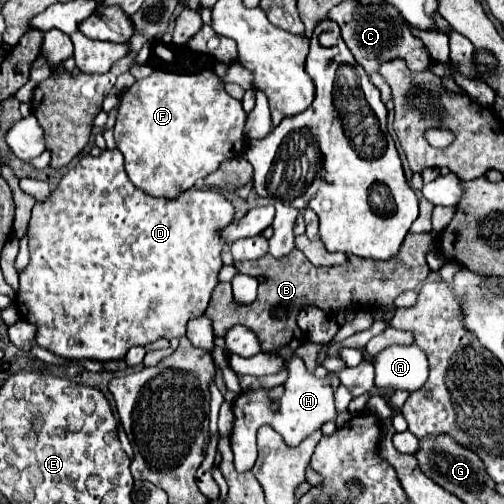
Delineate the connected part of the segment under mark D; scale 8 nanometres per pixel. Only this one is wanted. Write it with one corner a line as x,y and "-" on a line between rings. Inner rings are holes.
106,149
98,157
82,157
80,163
70,169
62,181
54,187
50,197
42,203
38,201
32,209
32,219
28,227
28,247
30,247
30,263
20,273
20,289
16,295
16,307
20,315
38,325
36,343
40,347
50,349
52,353
68,359
96,359
96,361
112,361
112,359
124,359
126,351
134,345
148,345
160,337
172,339
172,337
184,337
186,325
190,319
202,315
210,303
212,291
218,285
218,273
222,269
222,253
230,249
230,245
220,237
220,231
228,227
234,221
234,207
232,203
212,189
196,189
182,191
178,199
158,199
150,197
144,191
138,191
134,183
130,183
126,171
124,171
124,157
118,149

